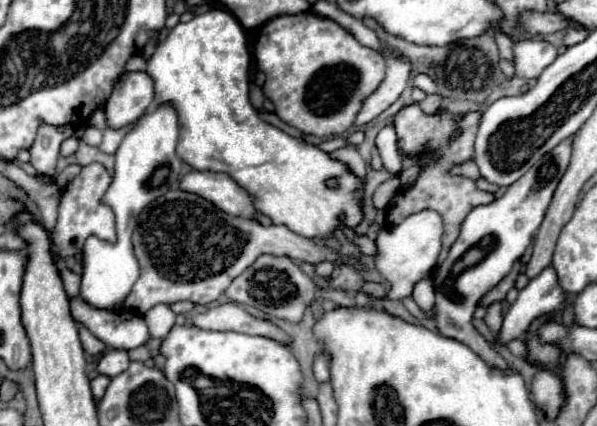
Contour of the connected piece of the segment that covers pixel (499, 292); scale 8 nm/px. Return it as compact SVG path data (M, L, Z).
M516 262L514 268L510 270L510 274L508 274L496 288L492 288L492 290L480 300L480 306L490 306L490 304L494 304L494 302L502 302L502 300L506 298L506 292L508 292L510 288L514 288L514 282L516 282L518 274L520 274L520 262Z

